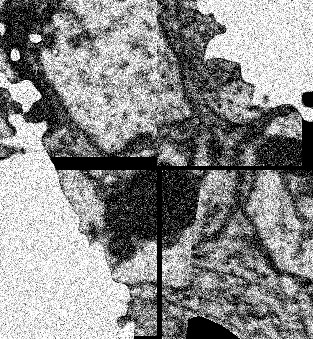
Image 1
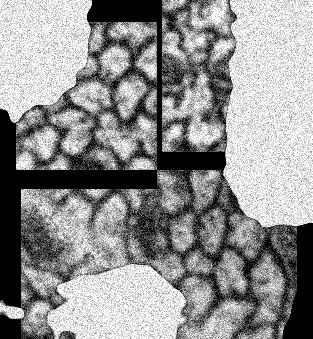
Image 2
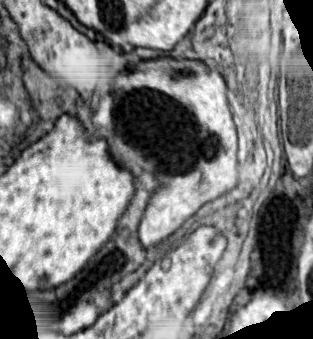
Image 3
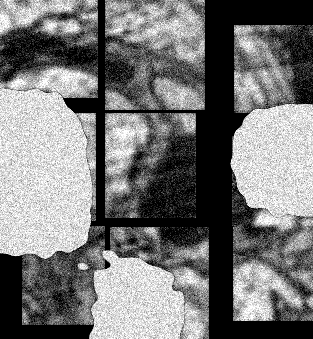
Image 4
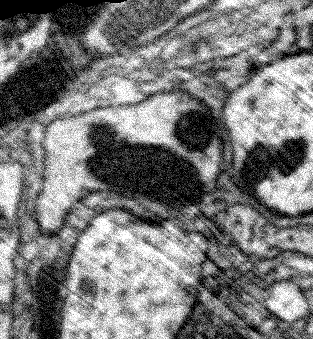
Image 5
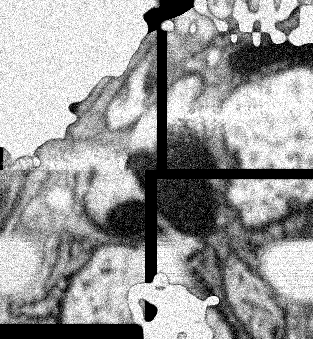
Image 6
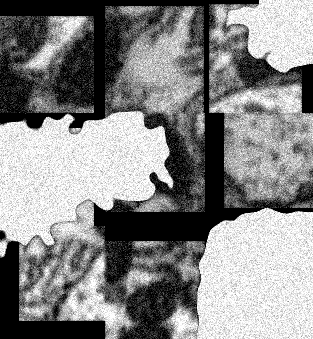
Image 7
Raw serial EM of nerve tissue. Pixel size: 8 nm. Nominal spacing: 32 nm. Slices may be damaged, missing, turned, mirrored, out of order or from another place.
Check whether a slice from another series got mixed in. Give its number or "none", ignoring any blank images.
2

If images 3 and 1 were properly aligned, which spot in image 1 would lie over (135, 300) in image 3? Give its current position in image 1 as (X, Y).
(0, 131)

